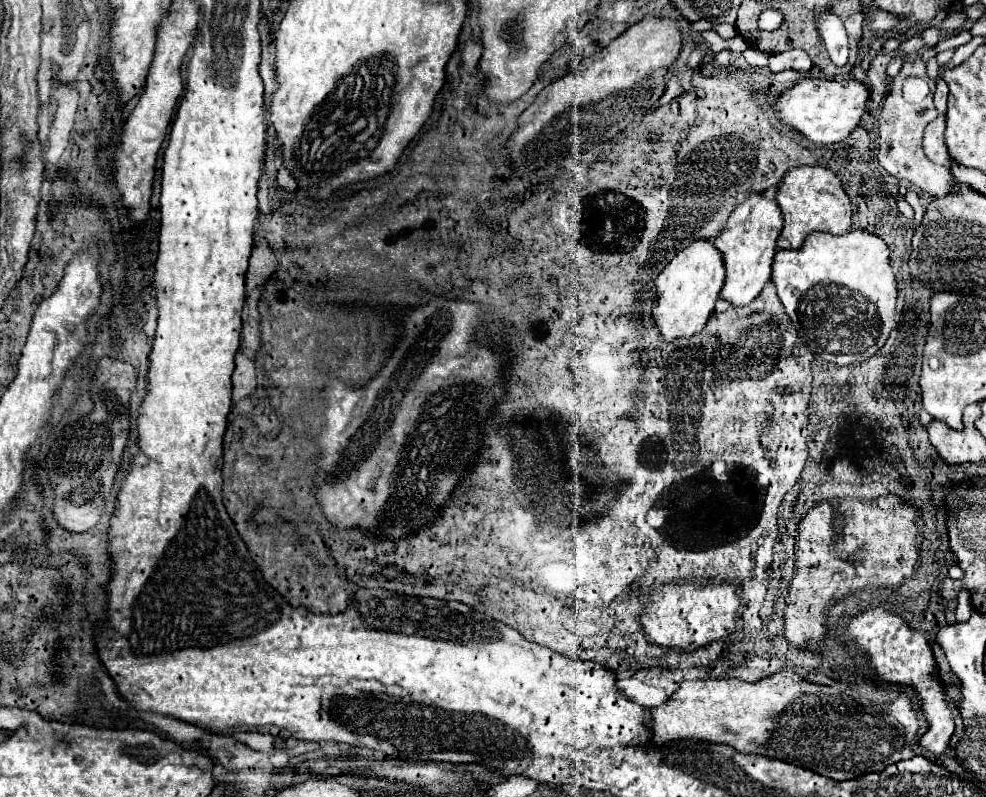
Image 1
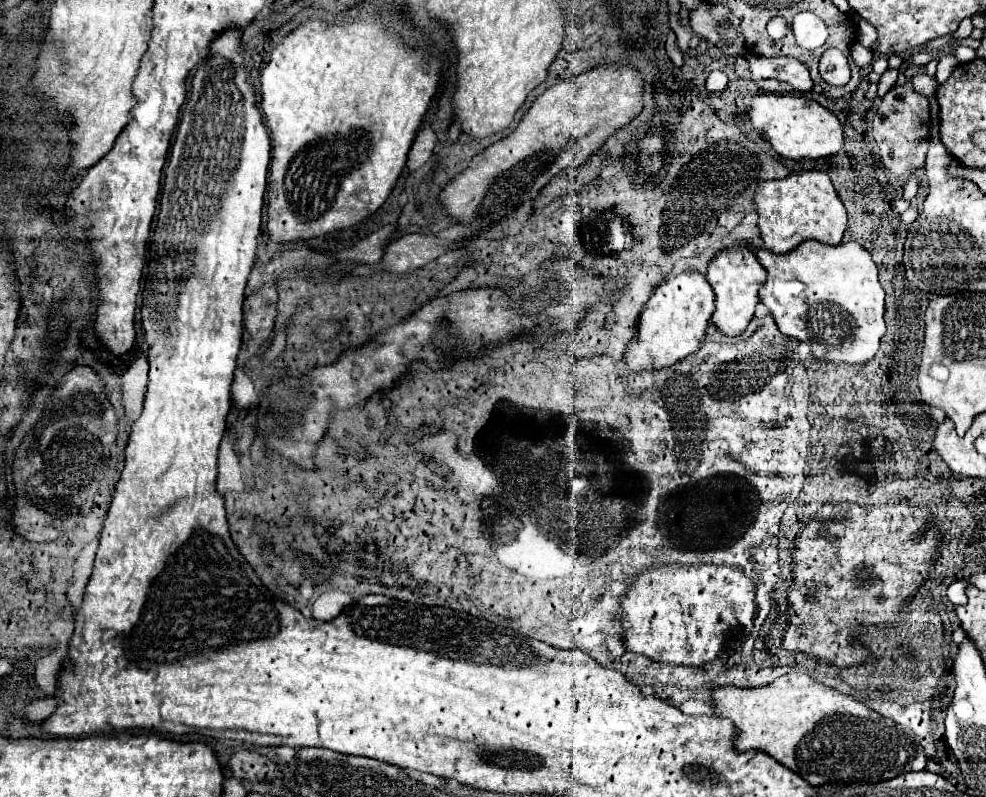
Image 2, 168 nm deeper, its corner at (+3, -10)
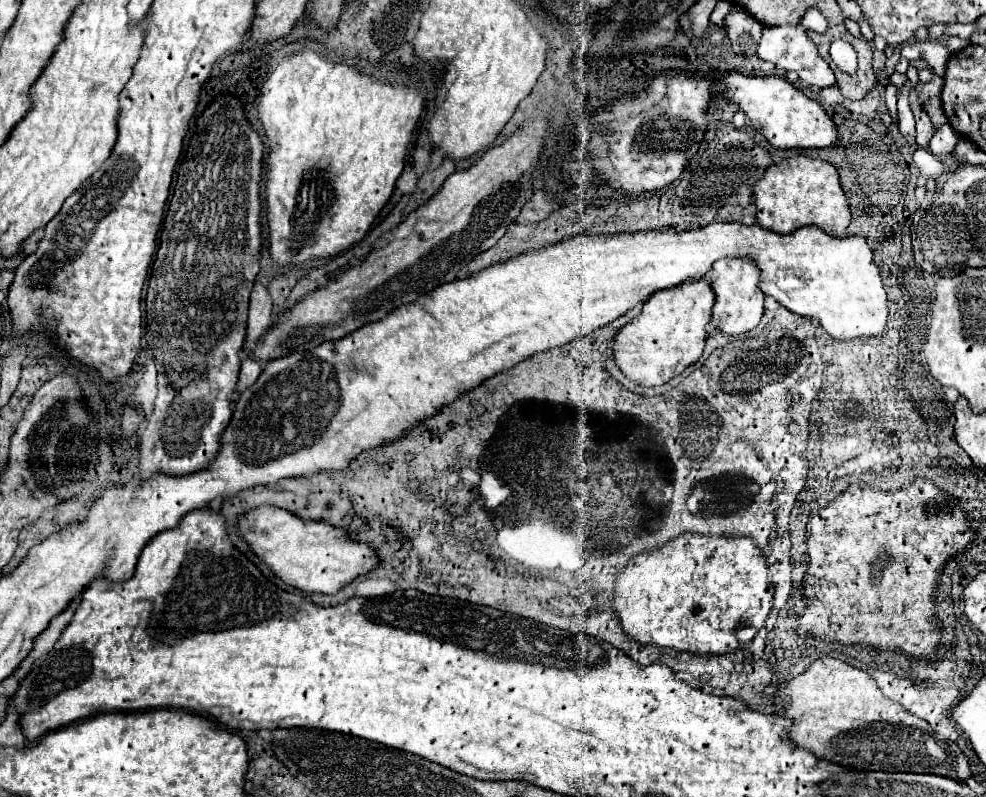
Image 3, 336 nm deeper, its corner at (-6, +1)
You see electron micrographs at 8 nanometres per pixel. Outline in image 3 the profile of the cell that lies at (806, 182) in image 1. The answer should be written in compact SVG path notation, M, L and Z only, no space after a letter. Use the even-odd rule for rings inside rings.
M793 156L781 164L767 168L765 176L755 182L753 188L757 222L771 232L791 234L803 226L819 226L829 236L845 236L851 222L851 208L843 194L839 174L835 166L825 160L813 160L805 156Z

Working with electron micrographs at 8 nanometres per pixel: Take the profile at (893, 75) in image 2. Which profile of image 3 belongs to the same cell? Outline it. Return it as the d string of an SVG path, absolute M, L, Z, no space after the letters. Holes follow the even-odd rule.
M889 84L885 88L885 102L887 102L887 110L889 114L897 120L897 110L895 110L895 104L897 104L897 88L893 84Z

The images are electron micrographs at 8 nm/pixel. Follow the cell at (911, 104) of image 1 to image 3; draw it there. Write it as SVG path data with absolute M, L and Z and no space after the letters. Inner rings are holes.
M935 76L935 78L933 78L931 82L927 82L927 84L917 82L915 92L917 92L917 96L919 96L921 108L925 108L925 104L927 104L931 98L941 96L941 88L943 88L943 78L939 78L939 76Z

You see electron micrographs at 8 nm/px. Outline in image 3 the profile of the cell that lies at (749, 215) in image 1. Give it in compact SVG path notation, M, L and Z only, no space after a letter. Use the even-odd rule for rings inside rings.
M733 256L733 258L721 258L713 264L713 272L709 272L707 280L713 286L715 292L715 304L713 304L713 324L723 334L743 334L753 330L761 316L763 316L763 292L759 290L759 268L755 262L747 256Z

